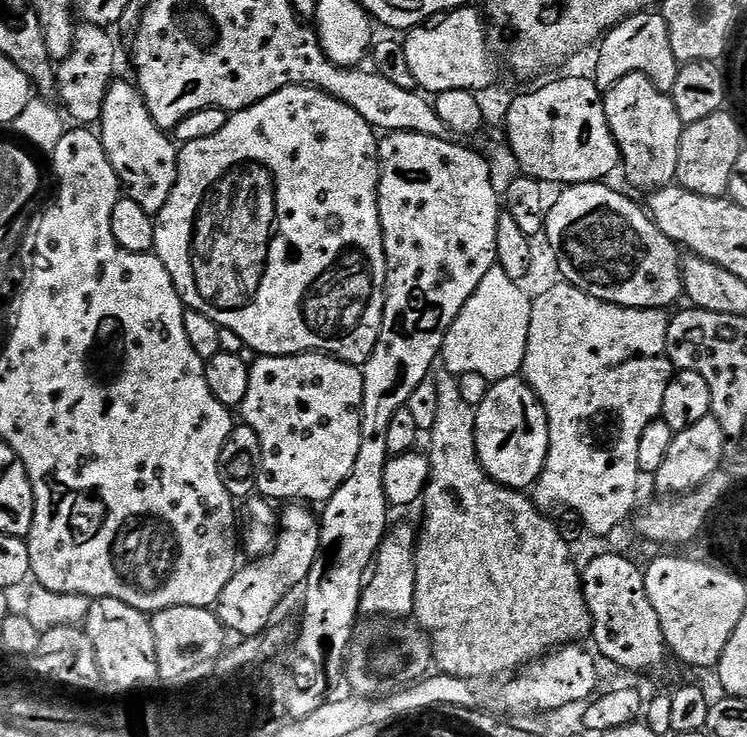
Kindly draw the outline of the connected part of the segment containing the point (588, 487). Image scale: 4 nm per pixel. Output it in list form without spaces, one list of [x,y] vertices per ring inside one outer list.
[[[559,282],[553,288],[548,288],[539,297],[538,295],[532,301],[532,313],[530,314],[530,338],[526,342],[526,358],[524,359],[524,367],[522,369],[523,380],[533,388],[534,394],[541,400],[542,406],[546,410],[546,418],[548,419],[548,425],[550,426],[550,446],[548,447],[548,453],[546,454],[546,462],[544,463],[544,469],[540,475],[538,483],[535,485],[534,503],[537,508],[541,510],[548,510],[551,504],[557,504],[560,508],[569,508],[572,512],[577,512],[580,515],[580,520],[593,532],[596,536],[608,536],[624,519],[633,515],[632,507],[636,504],[636,487],[640,484],[642,479],[642,473],[638,466],[638,441],[642,439],[642,434],[646,430],[646,426],[650,426],[650,422],[661,419],[660,411],[662,410],[662,398],[666,398],[666,386],[672,381],[674,375],[674,369],[672,363],[668,361],[668,351],[666,350],[666,330],[668,329],[668,322],[670,319],[669,313],[663,308],[623,308],[617,304],[611,304],[610,302],[602,302],[598,298],[594,298],[590,294],[586,294],[582,290],[578,290],[573,284],[567,282]]]

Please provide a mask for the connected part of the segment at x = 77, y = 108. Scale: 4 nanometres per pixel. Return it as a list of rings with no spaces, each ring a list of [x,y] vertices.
[[[81,23],[77,27],[75,44],[70,54],[57,67],[58,96],[68,108],[67,115],[70,118],[72,116],[75,123],[84,126],[99,121],[105,95],[114,80],[112,74],[116,64],[116,42],[107,32],[101,25]]]

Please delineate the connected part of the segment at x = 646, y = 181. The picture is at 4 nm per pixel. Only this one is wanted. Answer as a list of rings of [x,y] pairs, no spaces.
[[[626,74],[603,93],[606,122],[616,139],[622,173],[636,188],[655,190],[669,187],[678,170],[678,146],[686,127],[671,95],[660,92],[646,74]]]

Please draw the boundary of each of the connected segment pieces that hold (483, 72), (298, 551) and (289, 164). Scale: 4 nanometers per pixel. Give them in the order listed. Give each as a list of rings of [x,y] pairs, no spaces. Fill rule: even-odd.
[[[471,6],[454,8],[435,22],[425,22],[411,29],[405,35],[408,37],[403,37],[406,62],[410,62],[410,74],[414,74],[417,89],[428,94],[446,90],[484,94],[495,82],[496,64],[488,49],[488,32],[484,29],[482,12],[481,16],[479,10]]]
[[[300,502],[289,503],[285,508],[288,509],[281,511],[278,516],[276,543],[272,551],[236,571],[230,582],[226,582],[226,590],[222,590],[220,600],[214,606],[220,623],[229,633],[237,632],[240,638],[259,637],[261,632],[269,628],[277,615],[276,607],[283,602],[288,588],[299,589],[305,583],[319,556],[320,522],[317,513]]]
[[[295,84],[270,94],[270,98],[266,98],[254,106],[231,113],[226,126],[222,126],[222,130],[218,130],[218,134],[210,134],[210,138],[198,138],[198,142],[183,145],[179,149],[176,161],[178,162],[178,174],[174,182],[174,190],[170,190],[170,198],[166,202],[166,206],[162,206],[162,210],[157,212],[154,217],[156,229],[154,230],[152,247],[154,255],[162,262],[162,266],[166,266],[166,270],[184,302],[185,309],[198,314],[206,314],[206,318],[210,318],[220,329],[225,328],[238,334],[245,349],[253,348],[253,353],[261,356],[297,356],[303,352],[322,352],[336,357],[337,360],[344,360],[348,364],[363,366],[370,358],[376,343],[380,341],[380,327],[384,313],[384,283],[388,281],[388,259],[386,258],[384,235],[380,225],[380,146],[377,129],[368,124],[366,118],[362,118],[362,114],[358,114],[358,110],[346,106],[346,102],[326,94],[321,88],[309,88],[307,84]]]

